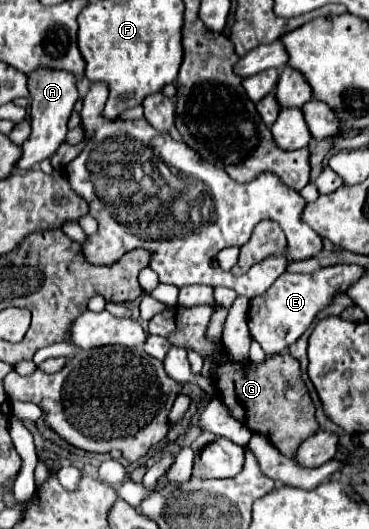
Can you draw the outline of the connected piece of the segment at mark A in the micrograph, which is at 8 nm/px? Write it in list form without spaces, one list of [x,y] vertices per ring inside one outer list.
[[[36,70],[30,78],[30,124],[32,132],[28,140],[22,144],[22,156],[16,162],[18,170],[30,170],[32,166],[40,164],[46,158],[52,158],[52,154],[58,150],[58,146],[66,140],[66,122],[72,114],[72,108],[78,100],[76,80],[62,70]]]

